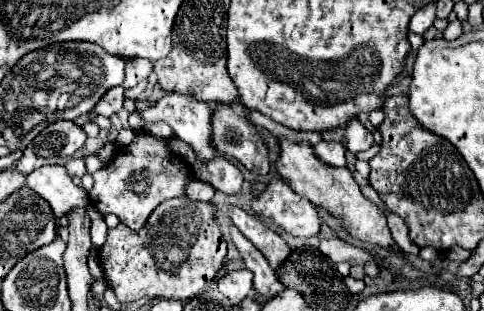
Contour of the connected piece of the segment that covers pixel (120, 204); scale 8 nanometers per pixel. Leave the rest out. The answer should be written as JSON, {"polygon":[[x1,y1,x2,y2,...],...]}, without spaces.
{"polygon":[[135,131,135,139,125,145,109,165,95,171,93,179,95,185,89,193,91,205,95,205,103,215,115,213,121,223,131,229,141,229,161,201,185,195,185,185,191,181,191,167,169,149,169,139]]}

